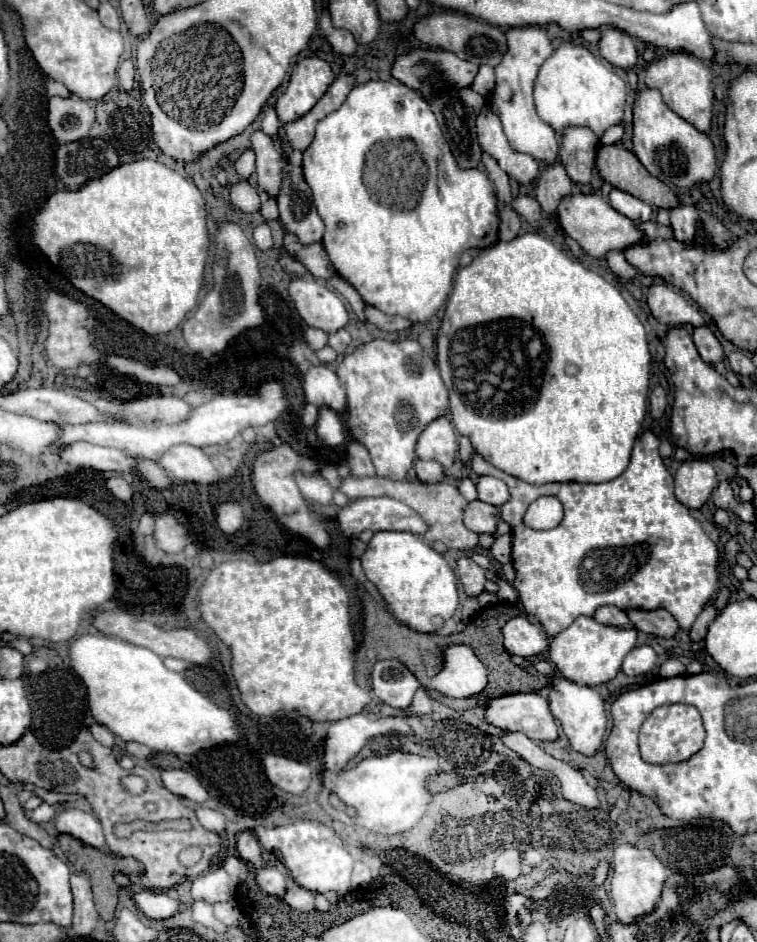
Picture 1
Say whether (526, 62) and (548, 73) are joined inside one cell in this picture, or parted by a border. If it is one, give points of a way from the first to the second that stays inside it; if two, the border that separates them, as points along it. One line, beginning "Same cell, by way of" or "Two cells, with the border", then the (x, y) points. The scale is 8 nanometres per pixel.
Two cells, with the border (555, 46), (553, 54), (539, 68), (538, 76), (534, 83), (534, 105), (537, 114), (543, 122), (546, 122), (553, 128)

